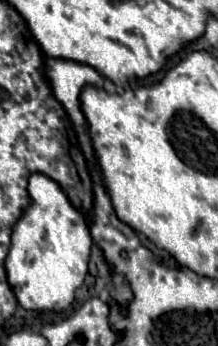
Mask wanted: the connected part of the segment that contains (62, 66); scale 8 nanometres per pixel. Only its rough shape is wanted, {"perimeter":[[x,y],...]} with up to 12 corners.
{"perimeter":[[46,59],[46,77],[54,97],[64,105],[82,151],[92,163],[86,121],[78,95],[84,85],[102,87],[96,69]]}

